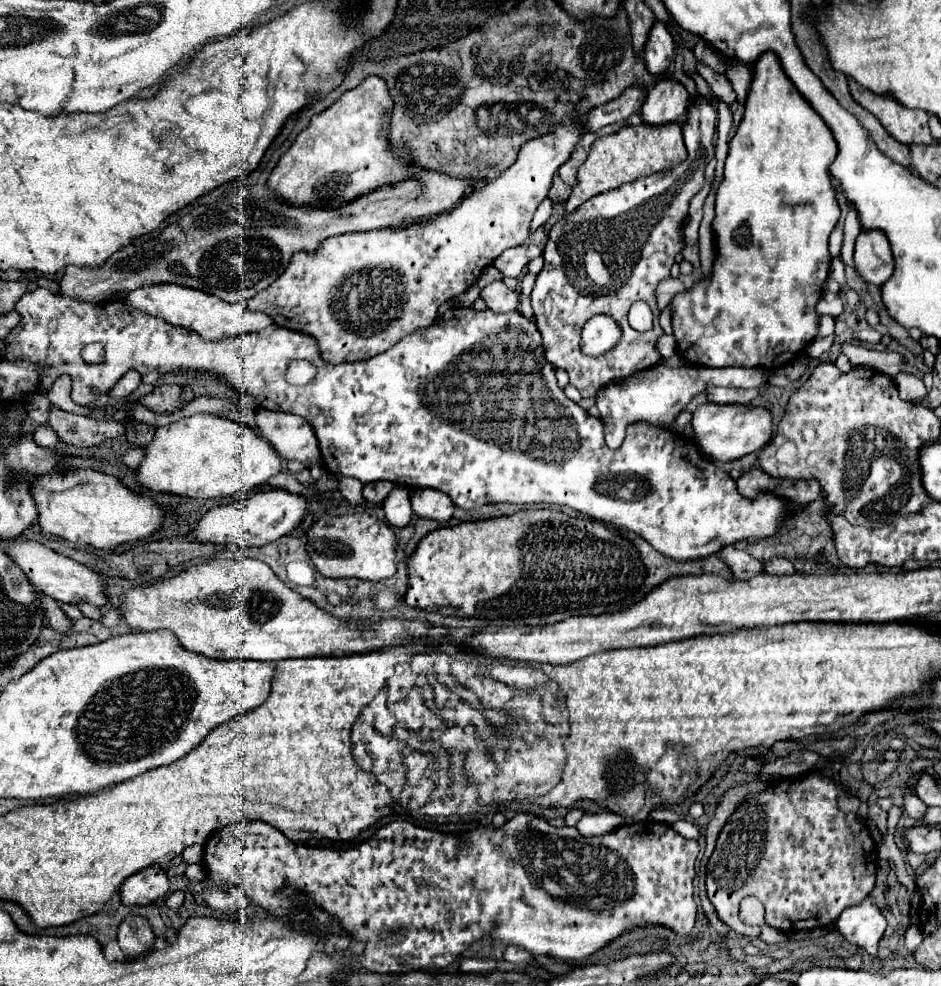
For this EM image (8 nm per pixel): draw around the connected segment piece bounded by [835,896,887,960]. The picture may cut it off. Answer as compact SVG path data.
M871 896L845 908L835 926L851 944L867 950L867 954L877 960L877 944L887 928L887 920Z

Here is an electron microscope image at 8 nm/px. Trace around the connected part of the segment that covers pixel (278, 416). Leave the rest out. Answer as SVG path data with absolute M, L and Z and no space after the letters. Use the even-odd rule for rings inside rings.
M257 410L255 418L261 434L271 442L281 458L299 460L307 468L319 462L319 444L315 444L315 434L307 422L299 420L299 416Z

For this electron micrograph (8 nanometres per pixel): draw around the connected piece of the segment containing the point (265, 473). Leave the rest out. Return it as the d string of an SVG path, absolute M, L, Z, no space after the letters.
M195 414L157 428L151 444L145 446L143 460L135 468L137 482L143 488L185 498L215 498L249 492L265 484L279 470L281 460L263 438L233 420L213 414Z

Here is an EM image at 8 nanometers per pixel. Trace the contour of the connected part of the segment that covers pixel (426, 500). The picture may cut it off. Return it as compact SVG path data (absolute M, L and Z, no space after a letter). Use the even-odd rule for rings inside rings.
M415 488L411 492L411 506L415 516L437 522L447 522L455 508L447 494L433 488Z

